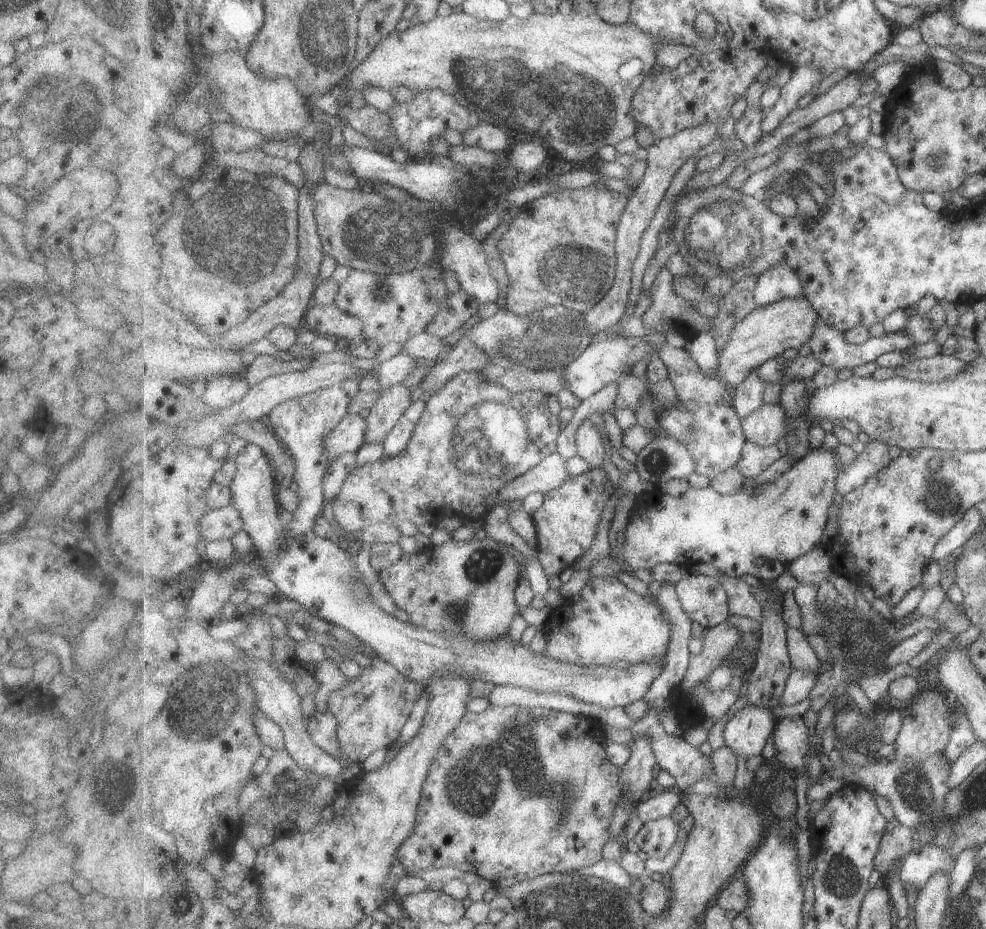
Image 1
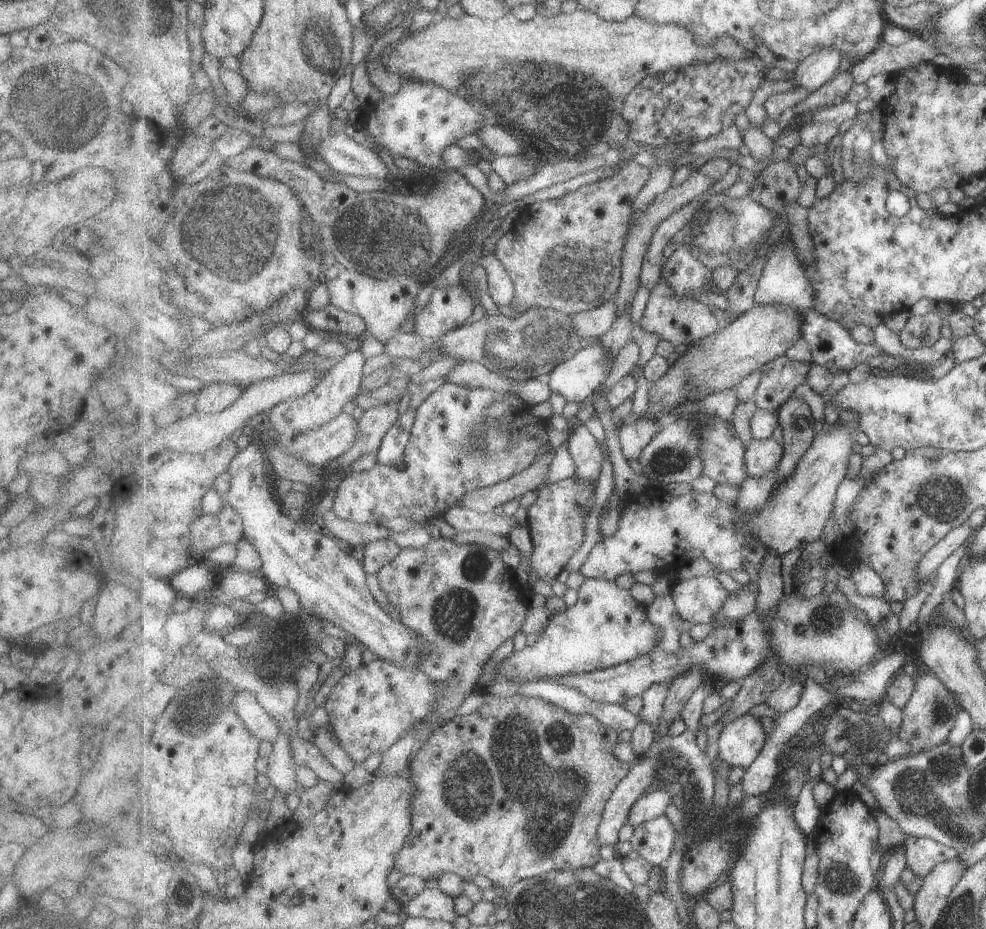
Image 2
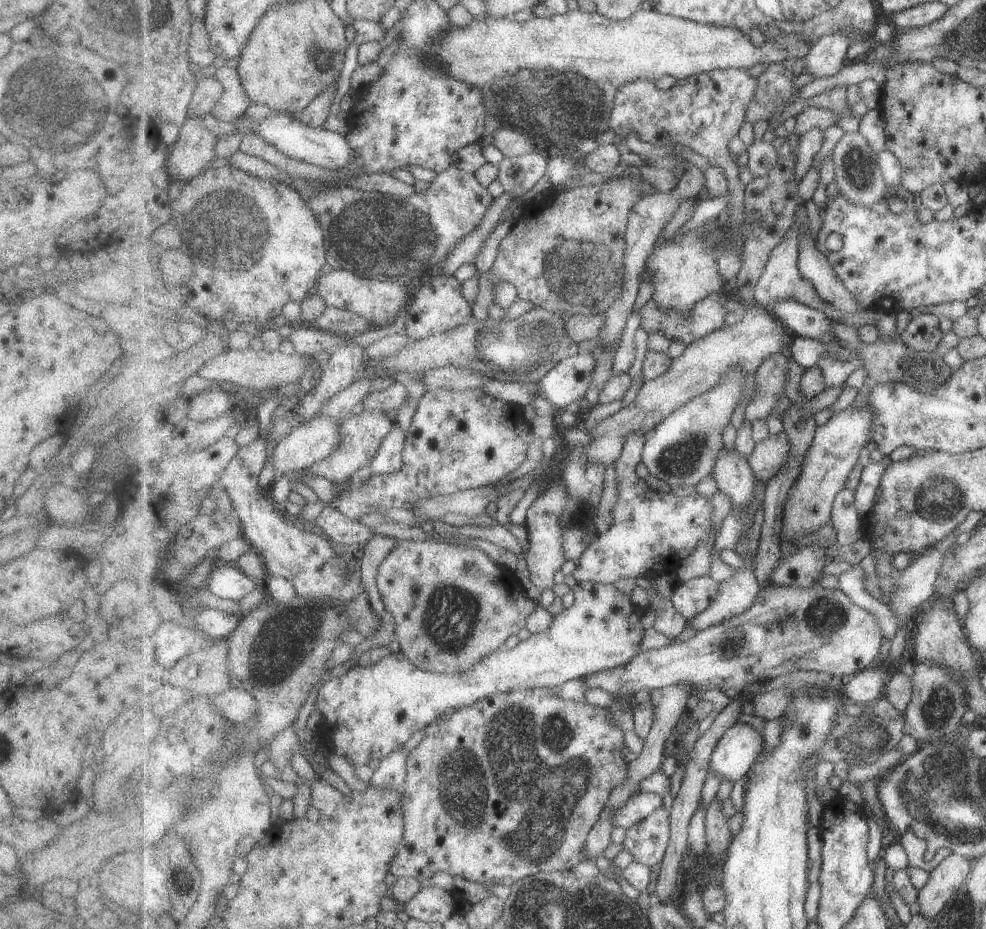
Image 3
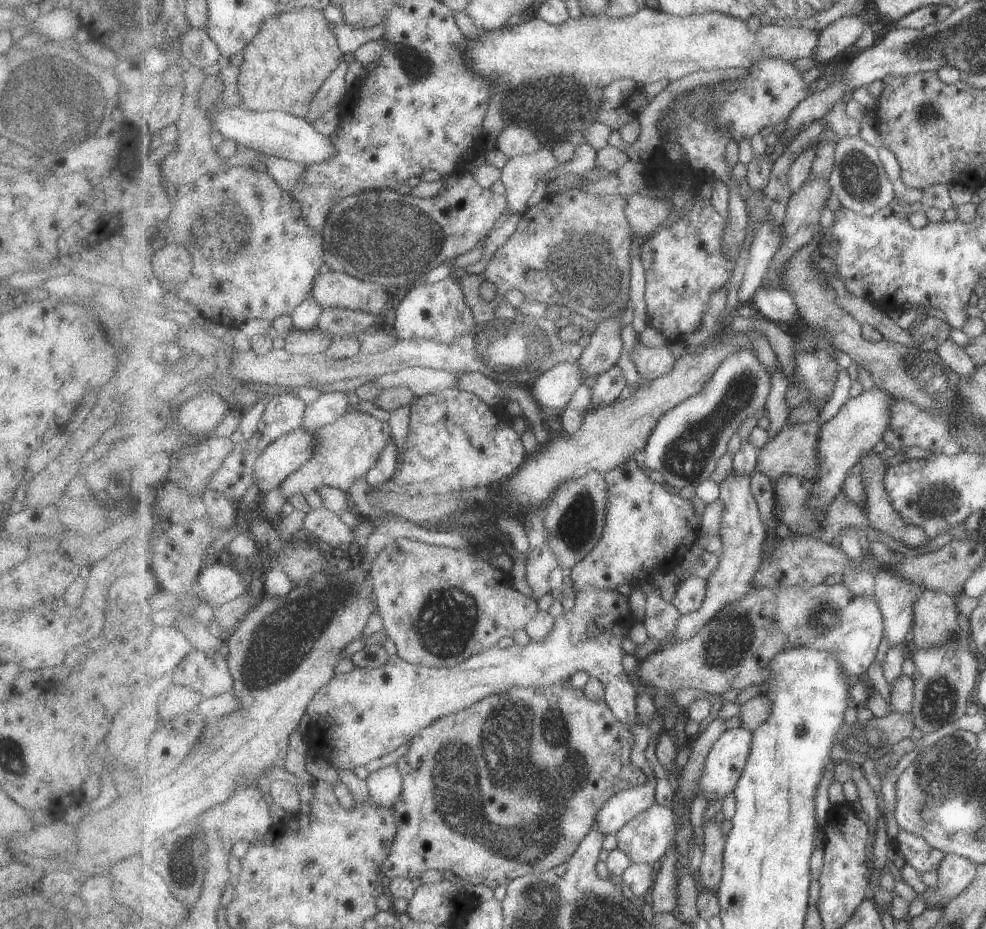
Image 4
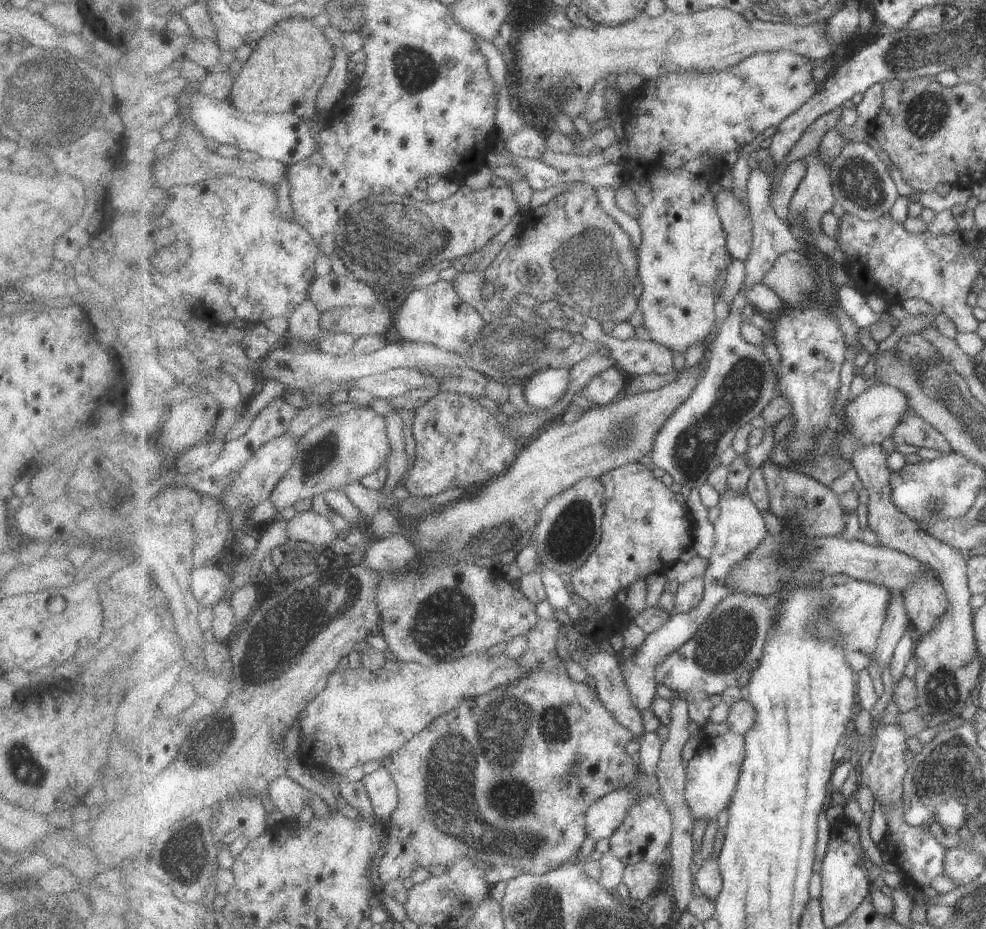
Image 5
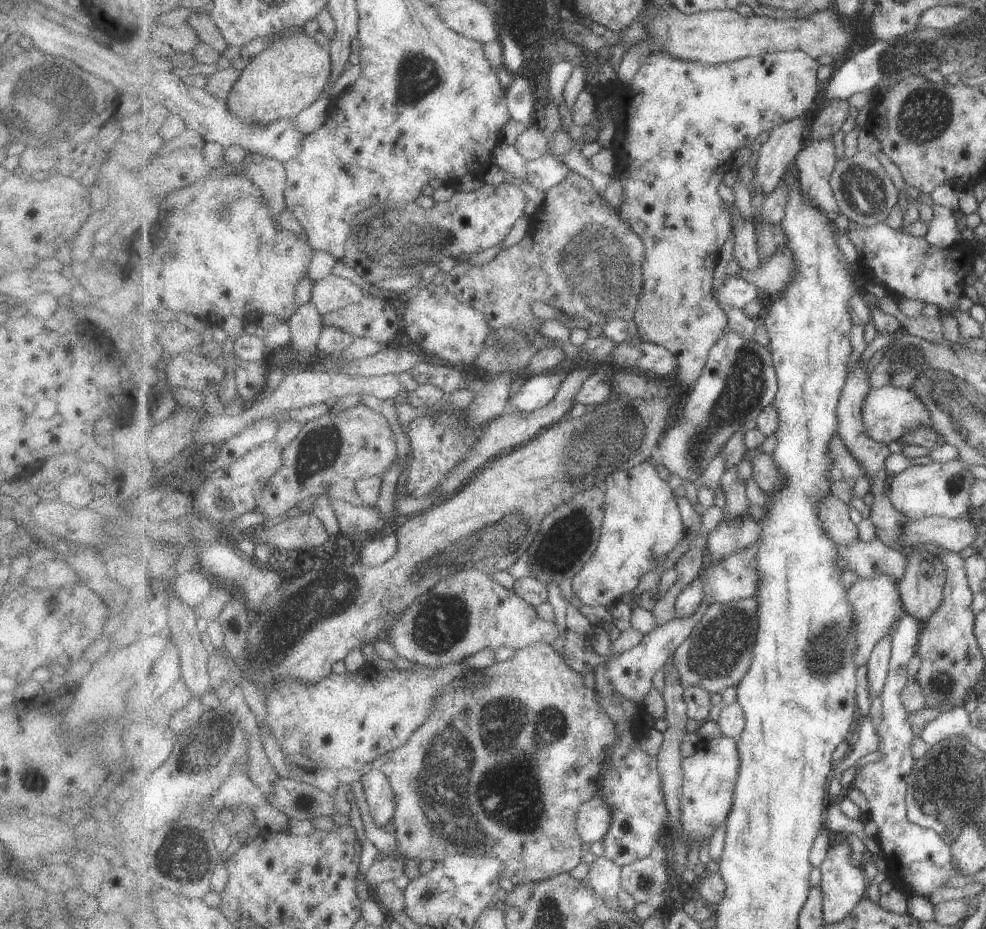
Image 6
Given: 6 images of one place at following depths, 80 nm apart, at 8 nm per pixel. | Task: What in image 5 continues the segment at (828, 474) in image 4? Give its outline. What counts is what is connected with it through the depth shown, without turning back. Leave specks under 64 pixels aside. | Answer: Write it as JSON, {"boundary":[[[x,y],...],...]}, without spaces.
{"boundary":[[[877,382],[857,399],[853,399],[849,410],[846,410],[846,412],[850,412],[853,434],[849,437],[848,434],[840,433],[842,456],[848,455],[851,458],[853,450],[862,443],[879,444],[888,438],[893,438],[894,432],[900,428],[904,416],[912,410],[912,402],[910,402],[908,394],[904,394],[904,390],[895,388],[890,384]]]}

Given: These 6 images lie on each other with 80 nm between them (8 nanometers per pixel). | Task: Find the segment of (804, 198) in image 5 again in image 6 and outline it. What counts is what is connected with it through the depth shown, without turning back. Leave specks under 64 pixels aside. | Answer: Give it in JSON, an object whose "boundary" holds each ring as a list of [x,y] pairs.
{"boundary":[[[824,138],[808,145],[795,161],[801,171],[804,194],[833,216],[841,213],[840,202],[831,184],[841,159],[836,142],[832,138]]]}

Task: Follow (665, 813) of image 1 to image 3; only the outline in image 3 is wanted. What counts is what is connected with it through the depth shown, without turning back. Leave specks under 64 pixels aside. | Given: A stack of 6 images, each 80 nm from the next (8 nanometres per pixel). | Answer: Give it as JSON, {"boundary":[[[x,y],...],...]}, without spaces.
{"boundary":[[[641,791],[632,794],[632,798],[620,808],[614,812],[614,826],[616,828],[622,827],[627,830],[630,829],[634,824],[642,822],[652,816],[658,808],[664,807],[664,796],[660,794],[654,794],[650,791]]]}

